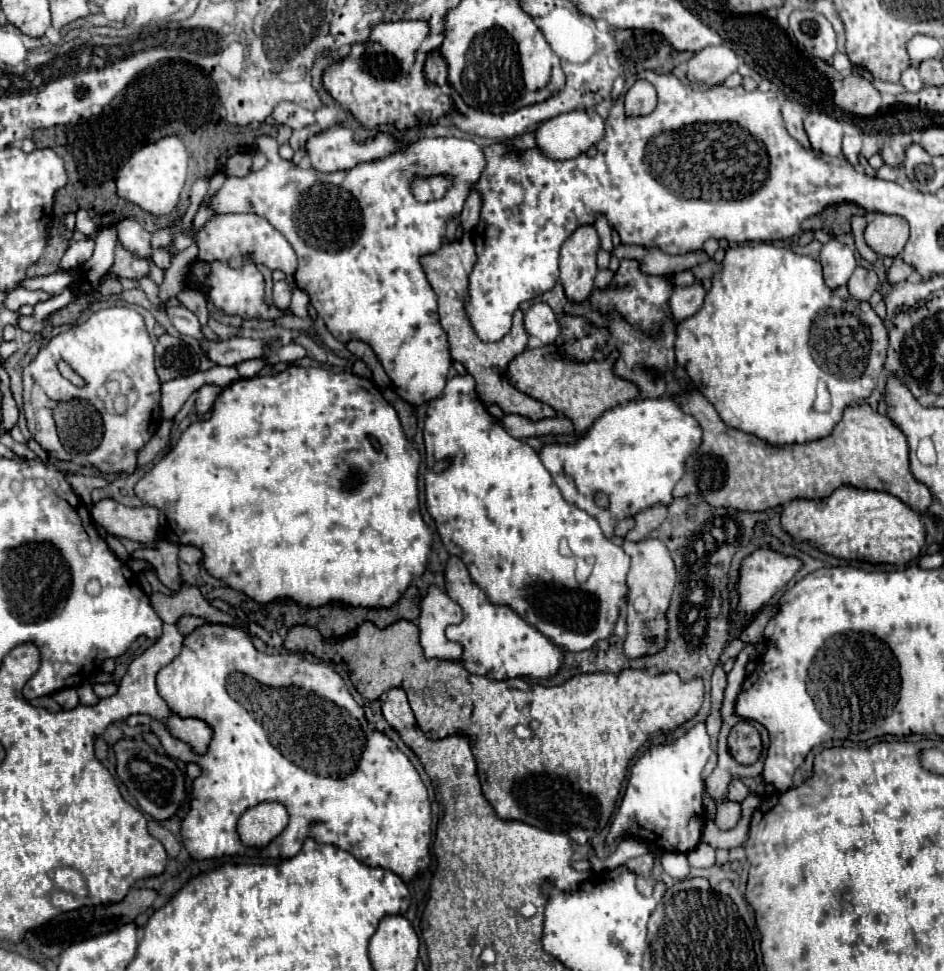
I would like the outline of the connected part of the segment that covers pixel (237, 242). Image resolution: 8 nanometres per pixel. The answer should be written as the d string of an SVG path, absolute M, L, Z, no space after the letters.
M239 213L215 215L201 229L195 229L193 225L189 225L187 229L183 229L183 233L193 233L195 237L195 243L199 247L195 261L205 261L205 263L225 261L231 267L239 269L249 259L253 259L255 263L263 263L269 269L281 269L289 277L295 273L295 267L297 267L297 255L287 243L287 239L267 219L257 215L239 215Z

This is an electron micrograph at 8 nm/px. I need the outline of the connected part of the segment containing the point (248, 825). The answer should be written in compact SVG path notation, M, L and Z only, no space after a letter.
M259 803L243 813L237 831L245 845L263 847L285 829L287 821L287 809L281 803Z

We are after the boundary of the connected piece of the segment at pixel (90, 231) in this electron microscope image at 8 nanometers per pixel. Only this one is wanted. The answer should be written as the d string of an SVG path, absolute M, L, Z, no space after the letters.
M79 209L79 211L77 211L77 229L79 229L83 235L91 237L91 239L95 239L99 232L99 228L95 226L92 219L87 216L85 209Z

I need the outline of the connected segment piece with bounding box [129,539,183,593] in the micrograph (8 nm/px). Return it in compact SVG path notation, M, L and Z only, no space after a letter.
M157 539L155 547L137 549L135 553L131 553L129 561L133 561L133 559L147 561L149 565L153 565L153 573L159 577L159 581L165 587L169 587L173 593L177 593L181 589L181 585L183 585L183 577L179 573L177 551L179 551L179 547L175 543Z

